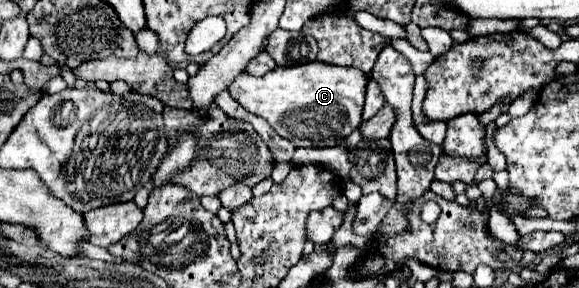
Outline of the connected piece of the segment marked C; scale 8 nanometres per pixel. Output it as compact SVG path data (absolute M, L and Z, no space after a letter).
M322 62L302 66L276 66L256 78L242 72L228 88L232 98L248 112L262 116L282 138L294 140L296 148L328 148L346 138L362 122L366 74Z

